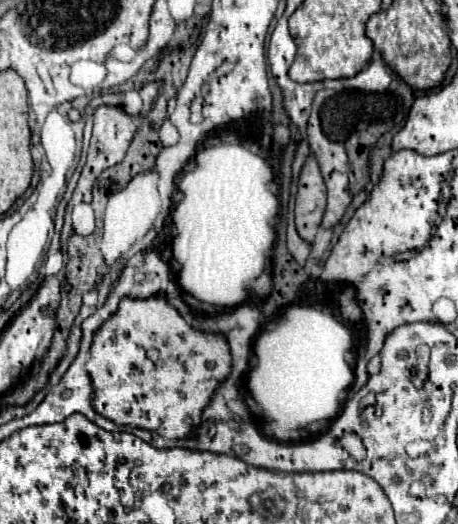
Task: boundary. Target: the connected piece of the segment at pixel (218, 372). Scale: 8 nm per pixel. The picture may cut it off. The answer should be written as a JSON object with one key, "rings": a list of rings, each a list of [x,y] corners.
{"rings":[[[153,296],[153,300],[121,300],[117,316],[111,316],[105,322],[105,328],[93,338],[91,358],[87,362],[87,372],[93,376],[95,398],[93,406],[101,416],[113,420],[121,426],[145,428],[157,432],[165,438],[191,436],[201,420],[201,408],[209,404],[213,388],[229,376],[231,352],[225,336],[205,334],[197,328],[191,328],[165,304],[163,296]]]}

